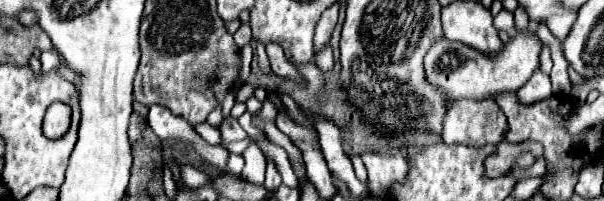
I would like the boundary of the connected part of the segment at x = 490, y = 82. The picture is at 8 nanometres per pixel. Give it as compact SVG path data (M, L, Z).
M533 28L527 34L515 34L515 38L511 38L511 42L505 44L493 60L461 42L441 38L425 54L425 78L433 88L443 90L447 100L495 100L501 94L515 94L531 78L531 72L539 66L539 54L541 40L535 36Z

